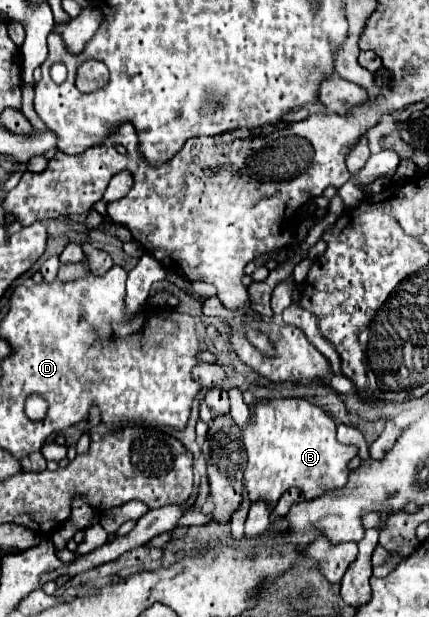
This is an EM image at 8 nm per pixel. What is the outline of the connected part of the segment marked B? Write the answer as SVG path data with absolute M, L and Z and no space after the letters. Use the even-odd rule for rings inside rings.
M298 398L260 402L256 406L254 418L244 428L244 446L248 452L244 484L250 492L250 500L256 502L258 496L262 496L270 504L270 508L274 508L278 498L292 486L300 488L304 492L306 500L312 500L312 498L324 494L326 490L342 488L350 474L348 462L350 462L350 458L354 458L358 454L356 446L344 446L336 440L336 422L322 408L318 408L306 400L298 400Z

